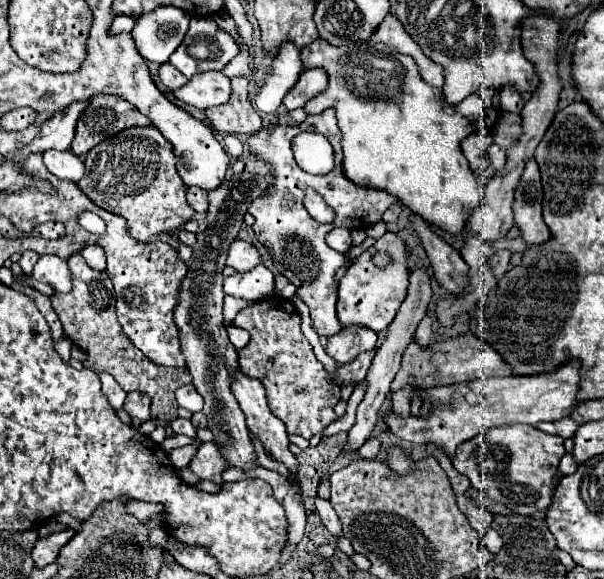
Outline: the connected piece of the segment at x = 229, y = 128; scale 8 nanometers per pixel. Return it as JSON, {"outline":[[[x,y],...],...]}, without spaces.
{"outline":[[[243,76],[231,78],[231,92],[233,94],[225,104],[205,110],[205,120],[209,122],[209,128],[217,130],[217,132],[225,132],[225,134],[253,134],[253,132],[261,130],[263,128],[261,118],[249,102],[249,80],[243,78]]]}

